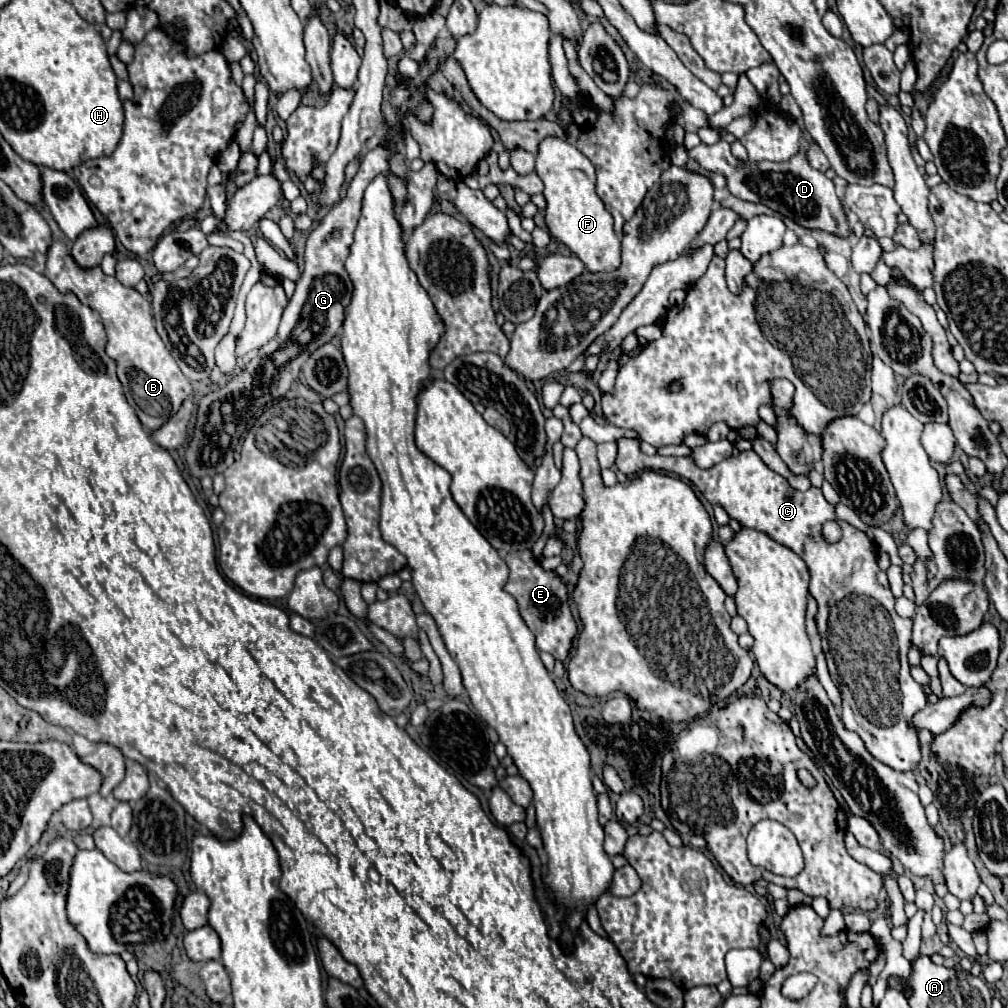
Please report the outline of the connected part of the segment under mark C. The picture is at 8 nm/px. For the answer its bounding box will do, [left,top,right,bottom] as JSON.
[617,439,927,771]

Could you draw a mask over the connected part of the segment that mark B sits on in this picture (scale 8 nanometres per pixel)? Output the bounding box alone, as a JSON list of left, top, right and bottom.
[45,239,193,431]

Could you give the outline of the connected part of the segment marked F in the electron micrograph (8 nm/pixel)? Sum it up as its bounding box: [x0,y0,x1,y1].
[537,137,621,271]

